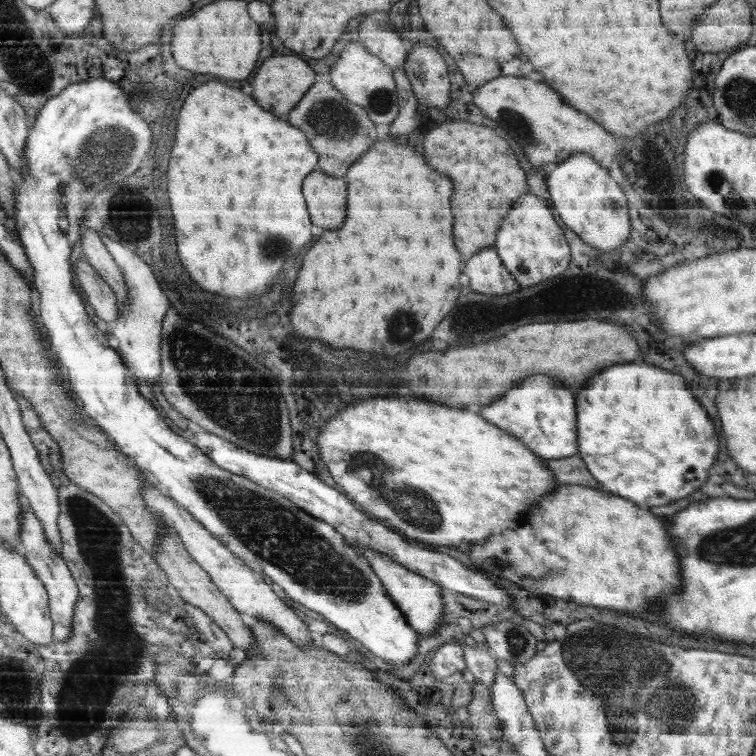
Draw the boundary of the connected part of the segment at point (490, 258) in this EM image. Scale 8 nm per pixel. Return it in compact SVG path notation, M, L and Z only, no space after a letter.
M485 248L468 259L466 276L470 278L470 288L480 294L502 296L518 290L516 278L502 264L496 248Z

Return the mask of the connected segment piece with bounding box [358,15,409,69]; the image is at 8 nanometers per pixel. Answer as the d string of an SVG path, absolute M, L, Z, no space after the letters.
M362 16L358 25L358 42L380 57L391 69L405 66L409 45L402 37L390 31L381 22L374 22L370 16Z

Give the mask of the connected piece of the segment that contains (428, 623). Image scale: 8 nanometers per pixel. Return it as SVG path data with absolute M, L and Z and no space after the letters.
M361 550L361 552L362 557L365 557L372 565L374 573L381 578L382 585L385 586L389 595L393 597L397 607L408 617L409 624L424 636L431 637L435 635L441 625L441 616L445 607L443 606L440 586L427 580L424 576L420 576L420 574L410 572L410 570L403 568L401 564L394 562L384 554L379 554L374 550Z

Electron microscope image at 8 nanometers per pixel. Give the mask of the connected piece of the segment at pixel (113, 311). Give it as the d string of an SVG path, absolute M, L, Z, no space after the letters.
M82 259L75 266L75 273L81 287L85 290L89 303L97 314L105 321L118 318L116 292L110 288L110 283L101 275L99 270L88 260Z

